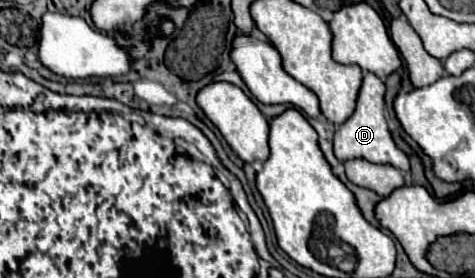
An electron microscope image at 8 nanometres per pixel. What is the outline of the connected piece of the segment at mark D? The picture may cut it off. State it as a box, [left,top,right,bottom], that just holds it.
[335,72,409,172]

